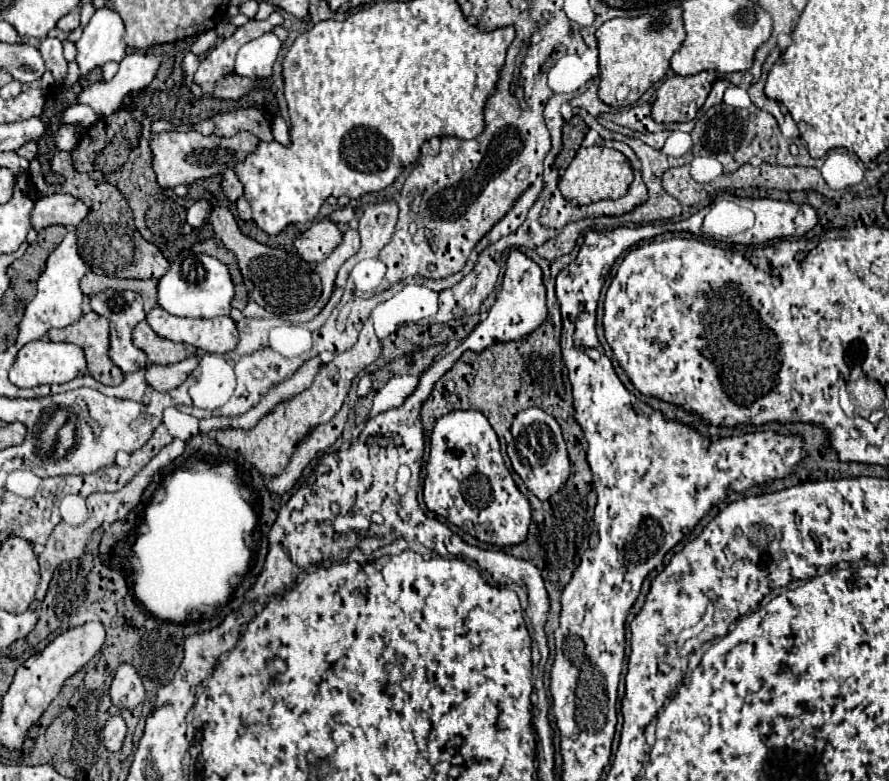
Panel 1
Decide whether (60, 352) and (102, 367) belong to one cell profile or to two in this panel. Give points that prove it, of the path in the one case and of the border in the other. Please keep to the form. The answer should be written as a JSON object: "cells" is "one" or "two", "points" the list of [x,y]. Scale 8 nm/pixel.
{"cells":"two","points":[[45,338],[53,342],[76,344],[79,348],[82,348],[85,358],[87,358],[87,368],[90,374]]}

